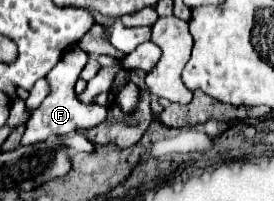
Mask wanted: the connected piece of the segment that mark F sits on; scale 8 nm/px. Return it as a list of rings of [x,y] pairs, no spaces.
[[[74,48],[62,56],[62,62],[58,62],[58,66],[54,66],[54,70],[50,70],[48,82],[52,86],[52,92],[40,104],[40,108],[36,108],[32,112],[32,118],[26,124],[26,132],[24,132],[20,144],[42,142],[42,140],[48,140],[50,136],[74,136],[80,130],[90,130],[90,128],[106,122],[108,106],[86,106],[86,104],[78,102],[78,98],[76,98],[74,84],[80,76],[80,70],[86,66],[86,62],[88,62],[88,54],[80,48]]]

